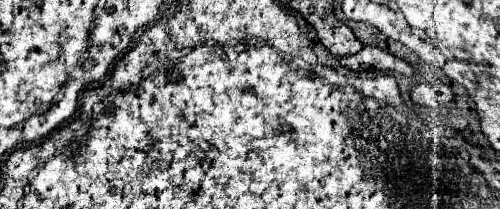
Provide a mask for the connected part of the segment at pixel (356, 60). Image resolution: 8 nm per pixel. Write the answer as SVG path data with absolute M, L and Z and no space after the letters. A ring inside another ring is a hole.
M365 46L361 52L357 52L353 56L341 56L339 62L341 62L341 66L351 68L351 70L375 68L375 70L395 70L405 76L413 74L413 68L407 62L403 62L401 58L393 56L391 52L381 50L377 46Z

